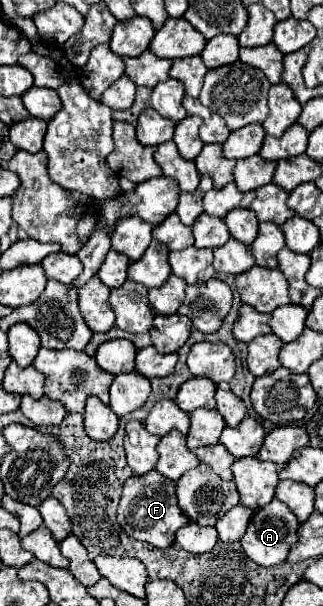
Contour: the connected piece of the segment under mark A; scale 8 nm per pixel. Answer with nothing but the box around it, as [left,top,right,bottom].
[241,499,299,567]

